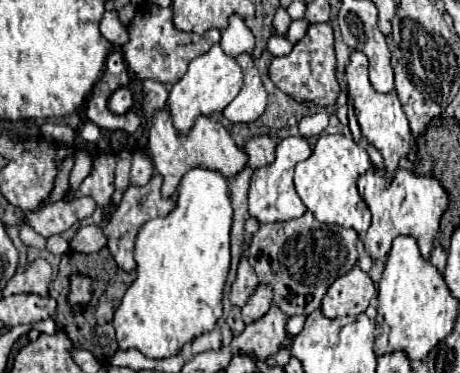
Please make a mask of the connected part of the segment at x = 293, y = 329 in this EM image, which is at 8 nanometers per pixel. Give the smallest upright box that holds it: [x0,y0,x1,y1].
[286,315,306,336]

